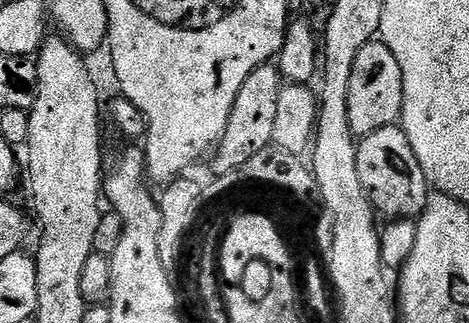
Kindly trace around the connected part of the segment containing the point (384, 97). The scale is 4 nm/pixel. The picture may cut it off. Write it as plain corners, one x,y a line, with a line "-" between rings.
373,41
362,45
358,57
354,57
354,70
350,72
350,109
348,120
353,136
363,137
383,127
391,127
399,120
400,110
404,108
404,86
402,85
402,69
398,60
381,41

